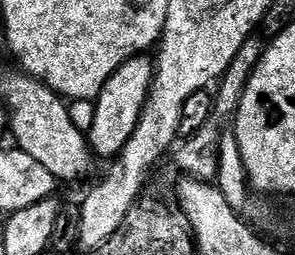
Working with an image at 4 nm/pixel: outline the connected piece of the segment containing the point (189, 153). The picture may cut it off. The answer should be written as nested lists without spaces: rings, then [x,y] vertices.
[[[254,35],[248,41],[243,43],[243,47],[239,47],[239,55],[235,55],[235,59],[231,59],[231,67],[227,67],[227,71],[222,75],[219,84],[215,89],[215,104],[210,118],[207,119],[206,125],[194,134],[193,137],[186,137],[176,146],[177,165],[182,169],[182,174],[188,175],[190,178],[206,183],[212,182],[217,176],[217,164],[219,163],[219,155],[221,154],[221,135],[225,125],[234,120],[237,115],[237,108],[243,99],[243,91],[247,87],[247,83],[253,74],[253,68],[259,63],[263,52],[263,41],[260,36]]]

